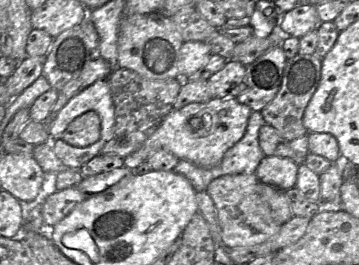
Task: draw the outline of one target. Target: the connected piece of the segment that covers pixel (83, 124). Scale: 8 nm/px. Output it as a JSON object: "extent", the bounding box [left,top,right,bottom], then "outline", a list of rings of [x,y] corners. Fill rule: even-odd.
{"extent":[61,111,100,147],"outline":[[[88,111],[68,125],[61,140],[74,147],[88,147],[97,142],[100,135],[100,117],[95,111]]]}

